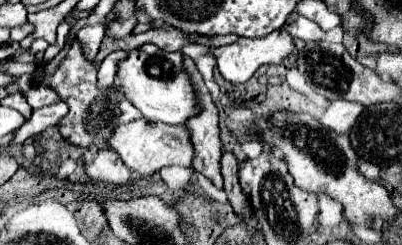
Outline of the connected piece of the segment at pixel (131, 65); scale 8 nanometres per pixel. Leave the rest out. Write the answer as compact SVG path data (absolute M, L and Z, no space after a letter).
M145 43L137 49L129 49L127 57L117 65L119 91L143 113L147 121L161 121L169 125L181 125L195 115L195 93L187 79L179 53L169 53L153 43Z

